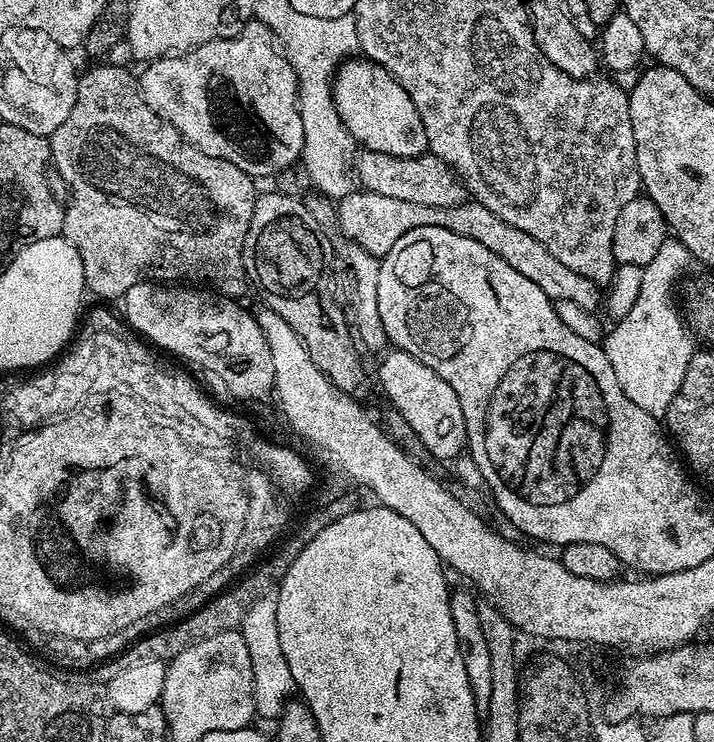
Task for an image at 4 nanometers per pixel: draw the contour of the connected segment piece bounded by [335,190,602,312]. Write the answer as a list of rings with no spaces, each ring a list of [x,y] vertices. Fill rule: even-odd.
[[[353,190],[343,196],[335,207],[339,235],[342,234],[341,237],[345,241],[356,243],[370,255],[383,258],[390,250],[390,246],[394,246],[394,242],[402,238],[402,234],[418,226],[442,226],[454,230],[454,234],[474,238],[482,242],[482,246],[494,250],[494,254],[498,254],[502,262],[510,262],[510,266],[514,266],[518,274],[530,278],[530,282],[536,283],[553,302],[565,300],[566,303],[573,304],[576,308],[585,308],[588,312],[594,311],[600,304],[601,285],[570,270],[570,266],[565,266],[563,262],[558,262],[558,258],[554,258],[554,254],[550,254],[550,250],[542,246],[542,242],[518,230],[518,226],[502,222],[498,214],[486,210],[486,206],[481,204],[465,202],[455,204],[453,208],[435,208],[418,206],[418,202],[404,202],[402,198],[386,198],[383,194]]]

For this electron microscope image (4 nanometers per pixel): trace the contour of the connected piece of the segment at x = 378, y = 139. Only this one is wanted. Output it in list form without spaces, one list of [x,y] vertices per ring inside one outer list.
[[[367,58],[345,60],[332,81],[332,93],[338,114],[357,145],[369,152],[394,154],[398,158],[414,158],[428,152],[426,126],[422,126],[418,106],[382,65]]]

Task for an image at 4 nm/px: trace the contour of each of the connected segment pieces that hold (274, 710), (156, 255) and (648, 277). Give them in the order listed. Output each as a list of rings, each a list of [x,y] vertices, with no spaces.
[[[271,594],[258,598],[258,602],[254,602],[254,606],[250,606],[250,610],[246,610],[246,618],[242,618],[238,630],[242,634],[242,638],[246,638],[246,651],[250,653],[250,670],[254,678],[256,715],[261,721],[263,719],[272,720],[271,722],[279,721],[282,710],[293,695],[294,685],[290,674],[290,665],[286,662],[286,654],[282,654],[282,642],[278,639],[278,602],[275,595]]]
[[[100,62],[97,68],[81,75],[77,82],[77,101],[70,111],[66,122],[59,126],[50,137],[52,146],[51,163],[60,171],[64,184],[72,197],[66,200],[64,209],[63,237],[70,241],[82,260],[85,272],[84,287],[89,293],[101,296],[104,300],[119,301],[130,286],[138,286],[145,282],[187,282],[192,286],[203,286],[219,295],[229,298],[240,298],[250,288],[248,273],[244,271],[244,239],[250,230],[250,218],[254,214],[258,189],[255,188],[253,177],[247,176],[234,162],[226,162],[222,158],[214,158],[210,154],[202,154],[178,129],[170,126],[144,101],[140,93],[140,81],[131,76],[127,67],[111,62]]]
[[[675,238],[665,240],[658,254],[654,254],[639,273],[641,284],[636,301],[613,326],[612,333],[602,340],[606,358],[610,358],[610,366],[614,366],[614,374],[618,374],[618,386],[622,386],[626,398],[657,418],[667,413],[692,361],[694,336],[672,293],[672,287],[679,282],[688,264],[690,253],[683,242]]]

